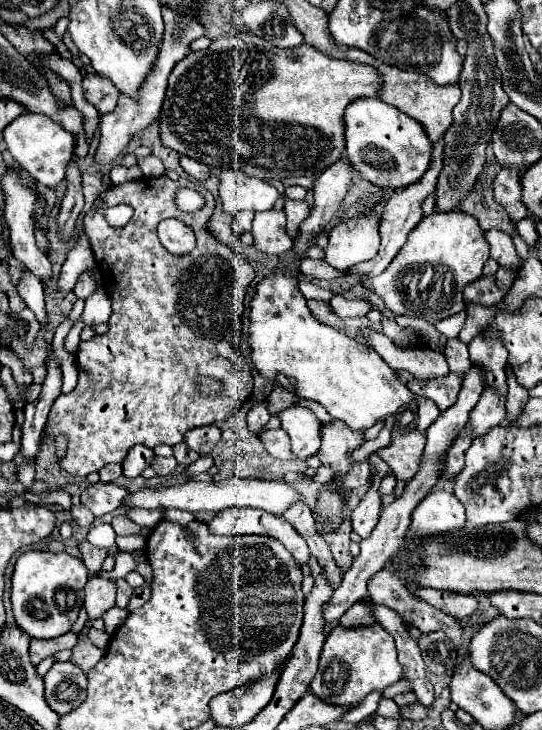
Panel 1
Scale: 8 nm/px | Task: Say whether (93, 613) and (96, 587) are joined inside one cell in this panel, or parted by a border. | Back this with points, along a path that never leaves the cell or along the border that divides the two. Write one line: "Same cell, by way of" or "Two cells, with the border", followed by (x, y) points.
Same cell, by way of (93, 600)

